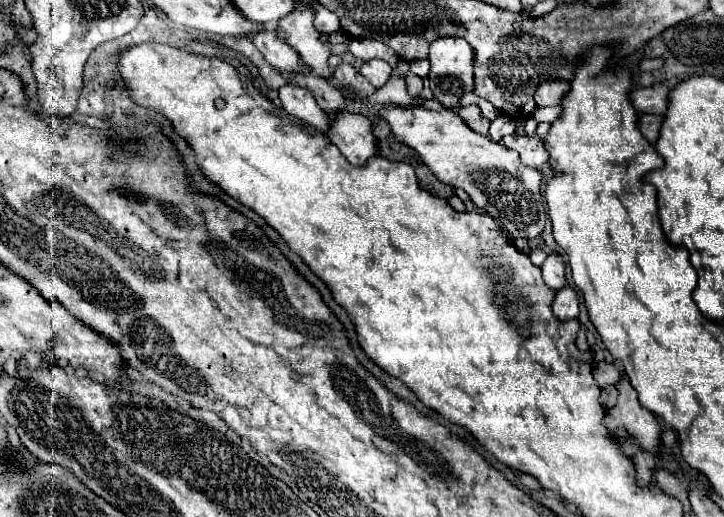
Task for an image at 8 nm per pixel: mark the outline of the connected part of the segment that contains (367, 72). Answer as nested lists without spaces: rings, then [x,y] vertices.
[[[373,58],[373,60],[363,62],[363,66],[359,68],[359,74],[361,74],[361,76],[365,76],[365,78],[375,86],[375,88],[381,88],[381,86],[389,80],[391,66],[389,66],[385,60]]]

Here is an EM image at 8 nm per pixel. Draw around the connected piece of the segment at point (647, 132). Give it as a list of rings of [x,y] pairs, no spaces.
[[[641,114],[637,118],[637,128],[641,130],[641,134],[645,136],[645,140],[649,140],[651,144],[657,142],[659,138],[659,128],[661,128],[663,118],[661,116],[653,116],[653,114]]]

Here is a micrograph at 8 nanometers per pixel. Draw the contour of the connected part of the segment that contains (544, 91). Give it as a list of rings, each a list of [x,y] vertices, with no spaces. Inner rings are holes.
[[[547,80],[535,92],[537,106],[557,106],[569,92],[569,84],[563,80]]]

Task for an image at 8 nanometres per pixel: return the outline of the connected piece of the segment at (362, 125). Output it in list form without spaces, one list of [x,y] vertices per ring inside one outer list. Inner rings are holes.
[[[347,110],[333,114],[327,138],[355,166],[363,166],[377,154],[377,140],[371,132],[371,120],[361,114],[351,114]]]

